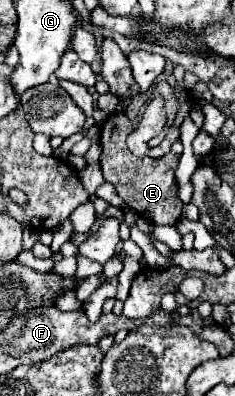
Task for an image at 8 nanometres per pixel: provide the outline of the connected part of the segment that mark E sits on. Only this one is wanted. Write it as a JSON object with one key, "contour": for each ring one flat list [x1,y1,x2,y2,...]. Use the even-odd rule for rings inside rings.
{"contour":[[125,113,111,115,103,125,103,131,101,131,103,177,105,181,113,183,113,187,117,189,117,195,125,201,129,209,143,215,155,225,175,225,183,213,183,201,179,199,177,181,175,181,175,167,177,167,179,155,169,153,169,157,161,157,161,159,135,157,125,145,125,137,131,131,131,127,133,127,133,121,129,121]]}

